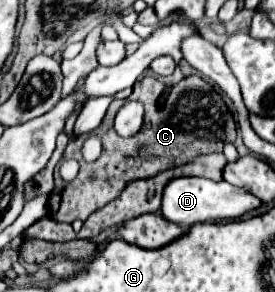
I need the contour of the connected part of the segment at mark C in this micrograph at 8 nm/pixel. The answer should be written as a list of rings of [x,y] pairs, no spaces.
[[[189,75],[181,79],[177,85],[171,87],[169,97],[163,99],[161,95],[167,89],[165,83],[161,83],[155,77],[143,77],[133,85],[133,93],[129,99],[141,101],[145,105],[145,123],[141,131],[131,139],[121,139],[113,129],[113,119],[117,109],[125,103],[115,99],[115,105],[109,107],[103,125],[97,127],[95,135],[103,141],[101,157],[93,163],[87,163],[81,155],[83,139],[77,137],[73,143],[65,149],[65,159],[79,161],[81,169],[79,175],[73,181],[63,181],[61,175],[55,175],[55,189],[49,195],[49,217],[63,223],[73,223],[75,219],[85,221],[93,211],[99,207],[105,207],[111,203],[111,199],[117,199],[127,183],[133,179],[147,179],[159,171],[179,167],[183,163],[189,163],[191,159],[223,151],[225,143],[233,143],[237,137],[237,123],[221,95],[203,81],[197,75]]]

